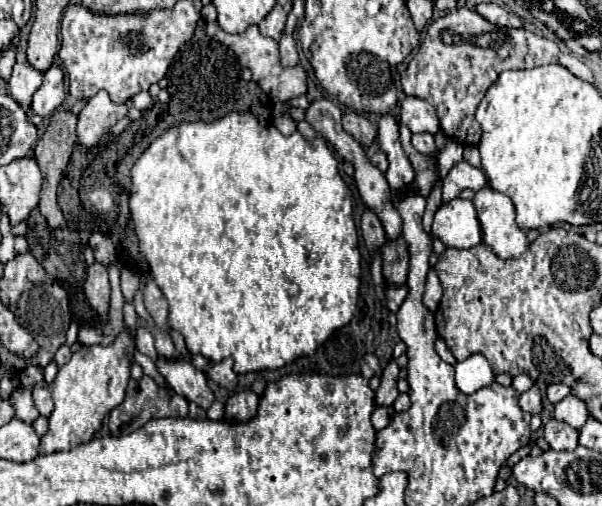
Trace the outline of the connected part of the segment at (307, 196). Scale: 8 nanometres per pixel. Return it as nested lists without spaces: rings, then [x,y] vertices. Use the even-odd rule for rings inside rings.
[[[230,113],[214,123],[180,123],[178,127],[168,129],[142,153],[130,171],[130,179],[130,215],[140,241],[140,253],[146,257],[156,285],[168,299],[168,325],[184,337],[190,353],[200,353],[212,363],[232,357],[234,373],[264,369],[274,371],[298,357],[314,355],[318,345],[322,345],[336,329],[350,323],[360,289],[358,233],[352,215],[352,201],[348,199],[348,187],[338,173],[338,163],[324,137],[308,141],[298,131],[282,135],[274,125],[260,125],[252,113]]]

